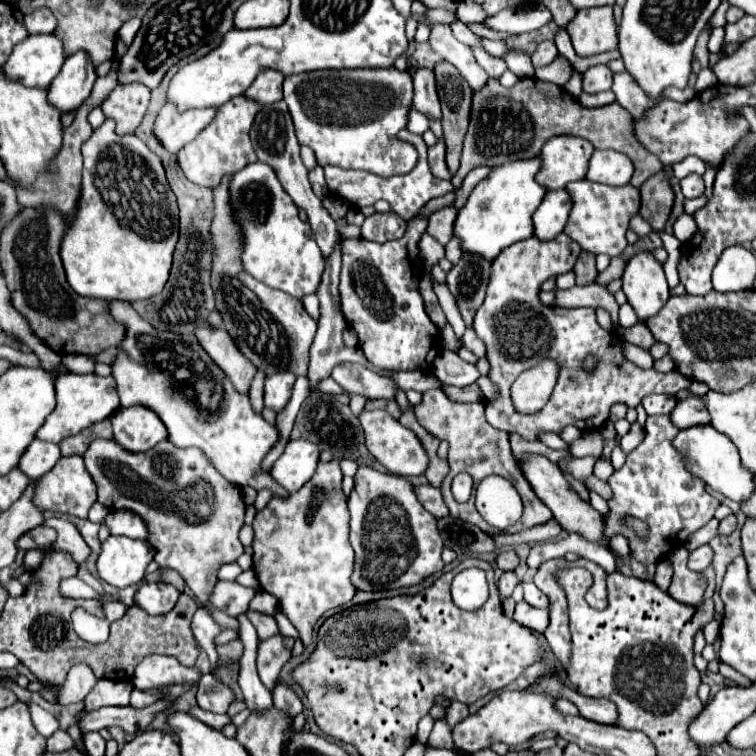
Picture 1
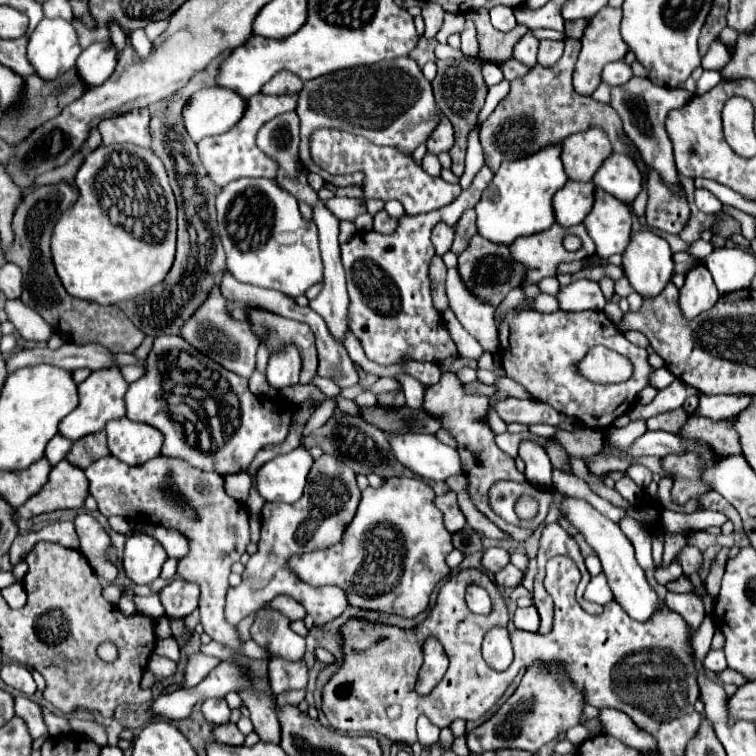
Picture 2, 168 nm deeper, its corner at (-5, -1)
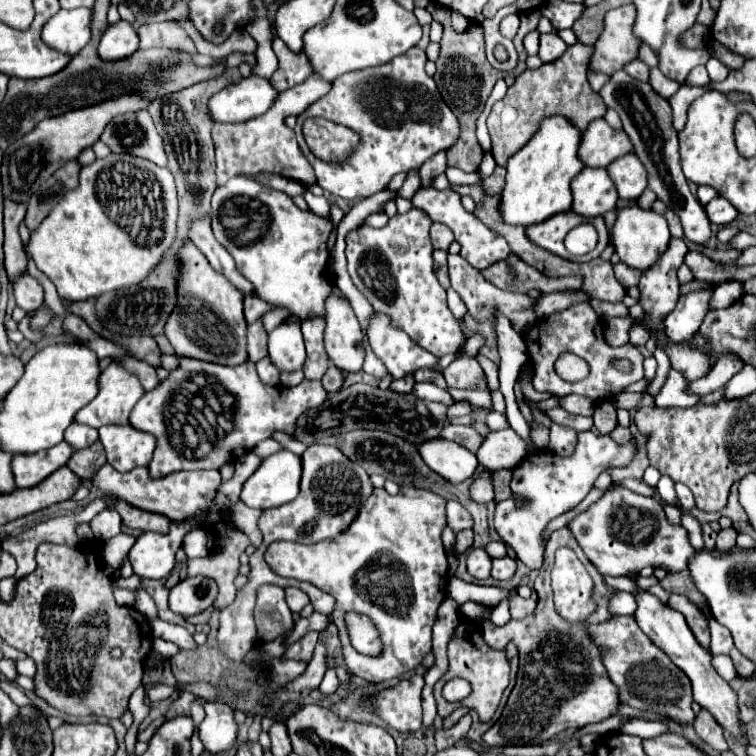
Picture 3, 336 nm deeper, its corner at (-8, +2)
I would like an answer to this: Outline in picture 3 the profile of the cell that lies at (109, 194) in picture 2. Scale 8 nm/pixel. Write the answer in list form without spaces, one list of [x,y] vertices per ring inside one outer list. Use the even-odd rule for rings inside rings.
[[[120,152],[96,160],[80,170],[80,186],[62,196],[60,204],[56,204],[50,216],[30,236],[26,250],[34,258],[38,270],[54,282],[60,298],[78,302],[86,298],[98,298],[104,292],[140,284],[140,280],[148,278],[148,274],[172,248],[176,240],[176,222],[176,184],[168,168],[160,168],[150,160]]]

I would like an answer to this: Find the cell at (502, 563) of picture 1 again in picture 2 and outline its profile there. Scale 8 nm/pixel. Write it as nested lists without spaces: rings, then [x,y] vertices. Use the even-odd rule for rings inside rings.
[[[491,547],[491,549],[485,549],[483,551],[483,557],[481,557],[481,569],[489,575],[497,573],[499,569],[503,569],[505,565],[509,563],[509,553],[501,547]]]

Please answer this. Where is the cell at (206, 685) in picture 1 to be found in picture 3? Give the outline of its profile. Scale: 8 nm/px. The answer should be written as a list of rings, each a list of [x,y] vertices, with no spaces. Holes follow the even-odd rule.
[[[208,702],[204,704],[206,718],[200,724],[200,740],[204,748],[212,754],[224,752],[236,744],[238,726],[234,722],[234,712],[226,704]]]

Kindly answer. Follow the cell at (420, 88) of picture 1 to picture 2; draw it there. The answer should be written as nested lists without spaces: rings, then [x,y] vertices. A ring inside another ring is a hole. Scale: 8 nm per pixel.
[[[441,117],[437,129],[433,131],[433,135],[427,141],[427,151],[433,155],[439,155],[443,151],[449,151],[453,147],[453,127],[449,123],[449,119]]]

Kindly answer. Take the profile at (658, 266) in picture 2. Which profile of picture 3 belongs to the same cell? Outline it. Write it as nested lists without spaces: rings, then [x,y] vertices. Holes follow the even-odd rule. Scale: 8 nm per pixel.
[[[638,204],[618,210],[618,218],[612,228],[612,236],[614,236],[614,248],[620,256],[620,260],[640,272],[646,272],[648,268],[652,268],[658,262],[658,258],[666,252],[668,242],[670,242],[670,230],[668,230],[664,216],[660,216],[652,210],[640,210]]]

